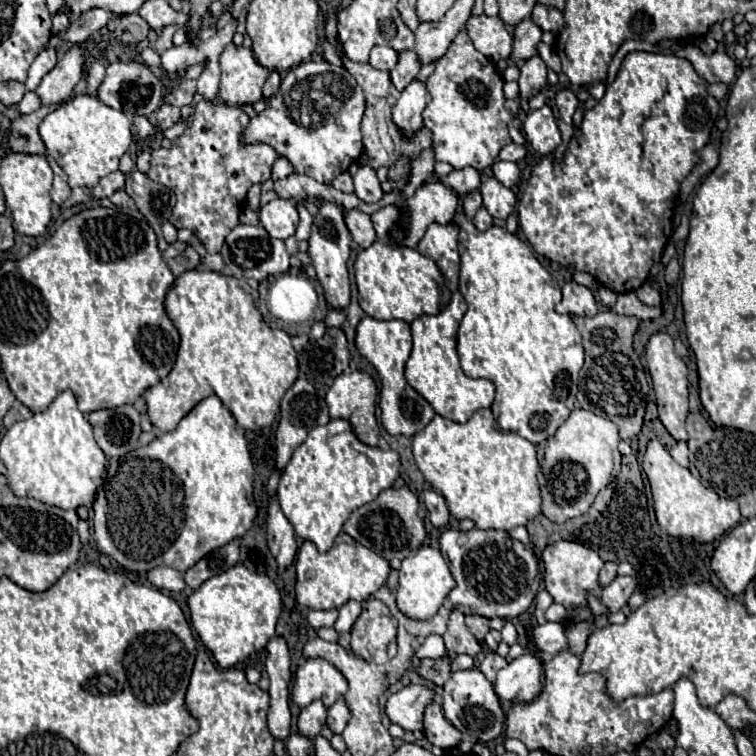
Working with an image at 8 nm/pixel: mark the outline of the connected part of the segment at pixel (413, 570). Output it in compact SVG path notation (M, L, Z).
M422 546L420 550L416 550L414 554L410 554L408 558L402 560L400 566L400 584L396 588L396 604L398 610L402 614L406 614L412 620L428 620L432 618L438 608L442 606L444 598L448 596L448 592L456 586L446 560L442 558L440 550L430 548L430 546Z

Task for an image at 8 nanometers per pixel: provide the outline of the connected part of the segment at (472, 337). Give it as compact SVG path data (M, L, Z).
M464 212L454 218L460 226L458 252L460 252L460 292L466 298L468 310L458 328L458 356L462 370L470 378L488 378L496 386L492 412L502 430L516 432L532 444L548 440L558 426L574 410L578 372L584 366L582 336L568 314L558 314L554 306L560 302L560 286L548 270L534 258L532 248L506 228L490 226L480 232L466 220Z

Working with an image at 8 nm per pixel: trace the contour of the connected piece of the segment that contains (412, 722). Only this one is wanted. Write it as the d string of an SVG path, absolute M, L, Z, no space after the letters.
M410 684L398 692L394 692L386 702L388 718L402 726L404 730L416 732L424 730L422 714L424 708L434 700L434 692L422 684Z

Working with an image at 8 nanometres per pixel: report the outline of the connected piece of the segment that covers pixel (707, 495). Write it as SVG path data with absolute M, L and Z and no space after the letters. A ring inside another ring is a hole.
M658 440L648 442L642 470L650 480L656 520L666 534L676 538L694 538L696 542L712 542L720 540L726 530L730 530L742 520L738 504L734 500L720 498L714 490L702 486L702 482L694 478L688 468L680 466Z

